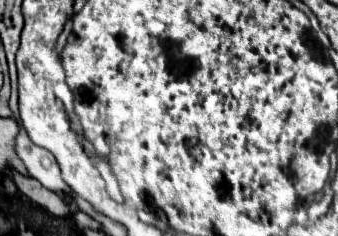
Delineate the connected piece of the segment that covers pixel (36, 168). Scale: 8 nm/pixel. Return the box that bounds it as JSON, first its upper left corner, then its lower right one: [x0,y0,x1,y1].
[16,128,68,192]

